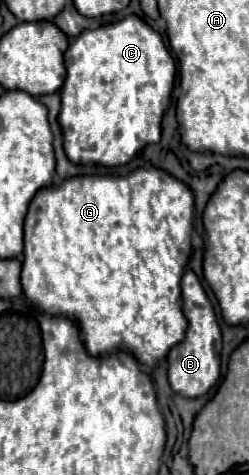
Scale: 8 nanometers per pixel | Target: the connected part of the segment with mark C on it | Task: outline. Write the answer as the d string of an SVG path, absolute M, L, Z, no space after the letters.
M128 16L116 24L84 30L80 36L70 40L64 62L68 74L60 90L62 110L58 120L64 132L66 156L72 162L122 166L144 146L160 140L160 122L170 104L176 64L160 34L152 30L144 20L138 16Z

